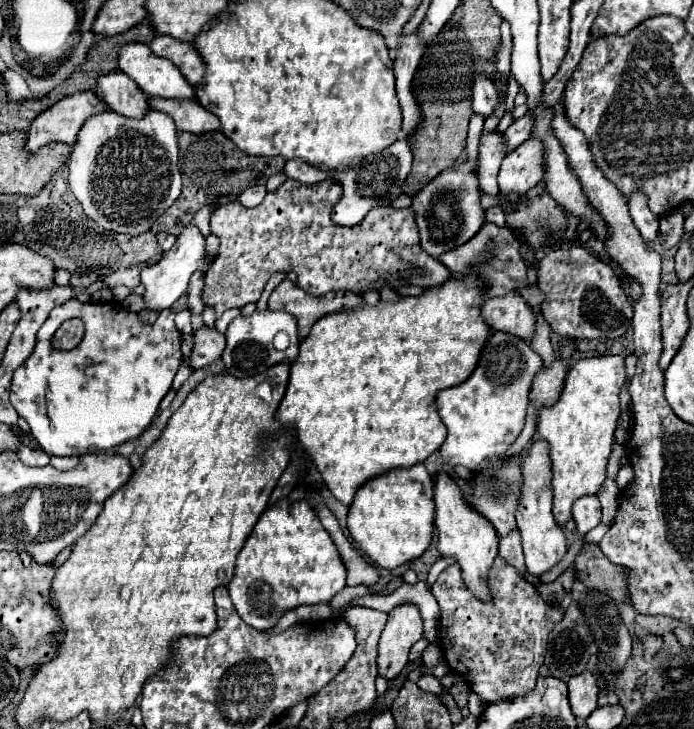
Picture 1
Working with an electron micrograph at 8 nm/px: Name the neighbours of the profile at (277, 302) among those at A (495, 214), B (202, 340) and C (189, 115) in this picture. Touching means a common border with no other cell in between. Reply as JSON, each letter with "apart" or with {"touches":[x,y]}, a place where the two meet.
{"A":"apart","B":"apart","C":"apart"}

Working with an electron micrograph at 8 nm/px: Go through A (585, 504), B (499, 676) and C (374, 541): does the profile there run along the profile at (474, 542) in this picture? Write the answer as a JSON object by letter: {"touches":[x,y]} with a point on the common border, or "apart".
{"A":"apart","B":{"touches":[487,583]},"C":{"touches":[434,504]}}

